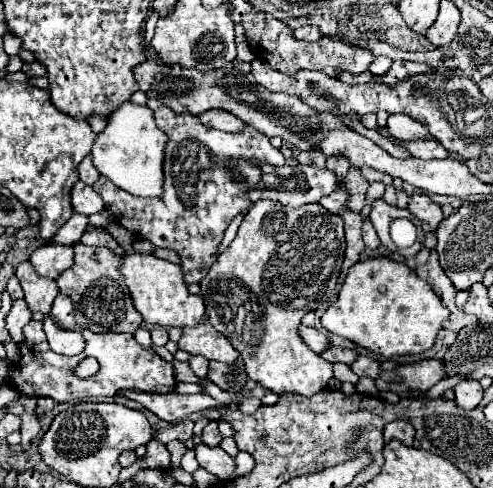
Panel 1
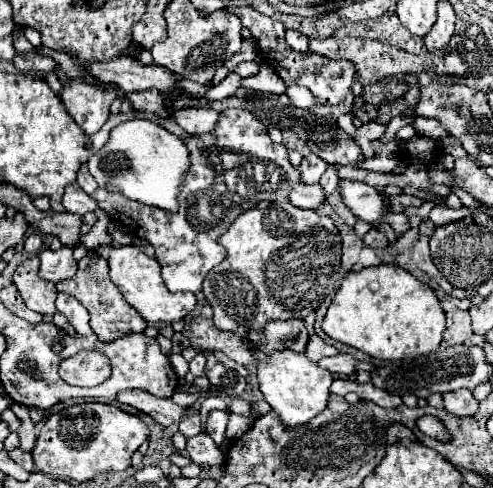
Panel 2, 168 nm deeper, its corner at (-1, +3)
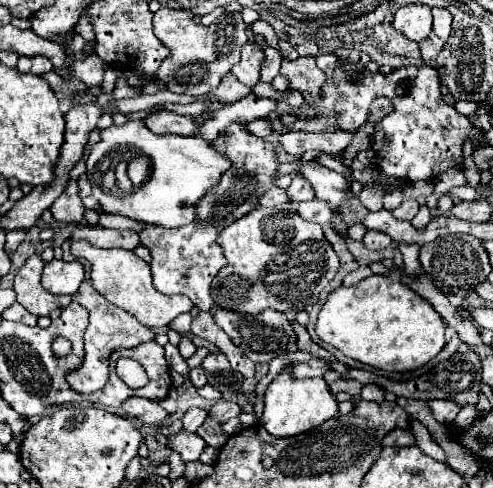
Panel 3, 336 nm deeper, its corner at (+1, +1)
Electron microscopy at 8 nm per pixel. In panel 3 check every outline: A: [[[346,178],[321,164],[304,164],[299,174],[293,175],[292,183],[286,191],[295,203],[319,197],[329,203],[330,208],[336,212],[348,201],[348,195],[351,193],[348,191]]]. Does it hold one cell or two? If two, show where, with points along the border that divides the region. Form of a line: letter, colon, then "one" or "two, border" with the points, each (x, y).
A: two, border (299, 174), (311, 185), (315, 196)

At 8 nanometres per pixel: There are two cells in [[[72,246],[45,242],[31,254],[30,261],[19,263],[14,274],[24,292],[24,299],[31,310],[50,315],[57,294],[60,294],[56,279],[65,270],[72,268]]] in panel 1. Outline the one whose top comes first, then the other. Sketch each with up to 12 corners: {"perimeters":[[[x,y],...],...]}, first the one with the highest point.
{"perimeters":[[[45,242],[30,261],[37,275],[57,279],[73,267],[72,246]],[[31,261],[19,263],[29,310],[50,315],[60,294],[56,279],[37,275]]]}

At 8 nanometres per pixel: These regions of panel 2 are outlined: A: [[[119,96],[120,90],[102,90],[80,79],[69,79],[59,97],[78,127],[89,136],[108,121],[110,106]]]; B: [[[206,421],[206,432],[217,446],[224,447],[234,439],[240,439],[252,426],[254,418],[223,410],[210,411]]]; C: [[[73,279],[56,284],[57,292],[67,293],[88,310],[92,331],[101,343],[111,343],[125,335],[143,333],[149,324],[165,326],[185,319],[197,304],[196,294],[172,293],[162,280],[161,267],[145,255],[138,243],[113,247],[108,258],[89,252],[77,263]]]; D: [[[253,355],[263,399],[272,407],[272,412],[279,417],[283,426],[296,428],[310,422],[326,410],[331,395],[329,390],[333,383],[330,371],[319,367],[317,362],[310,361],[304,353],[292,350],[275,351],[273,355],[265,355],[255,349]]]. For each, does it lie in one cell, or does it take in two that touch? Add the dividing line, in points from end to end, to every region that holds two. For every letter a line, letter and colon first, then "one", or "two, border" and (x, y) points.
A: one
B: two, border (228, 412), (227, 424), (225, 426), (225, 436), (228, 441)
C: two, border (107, 259), (106, 265), (110, 281), (122, 297), (149, 323)
D: one

